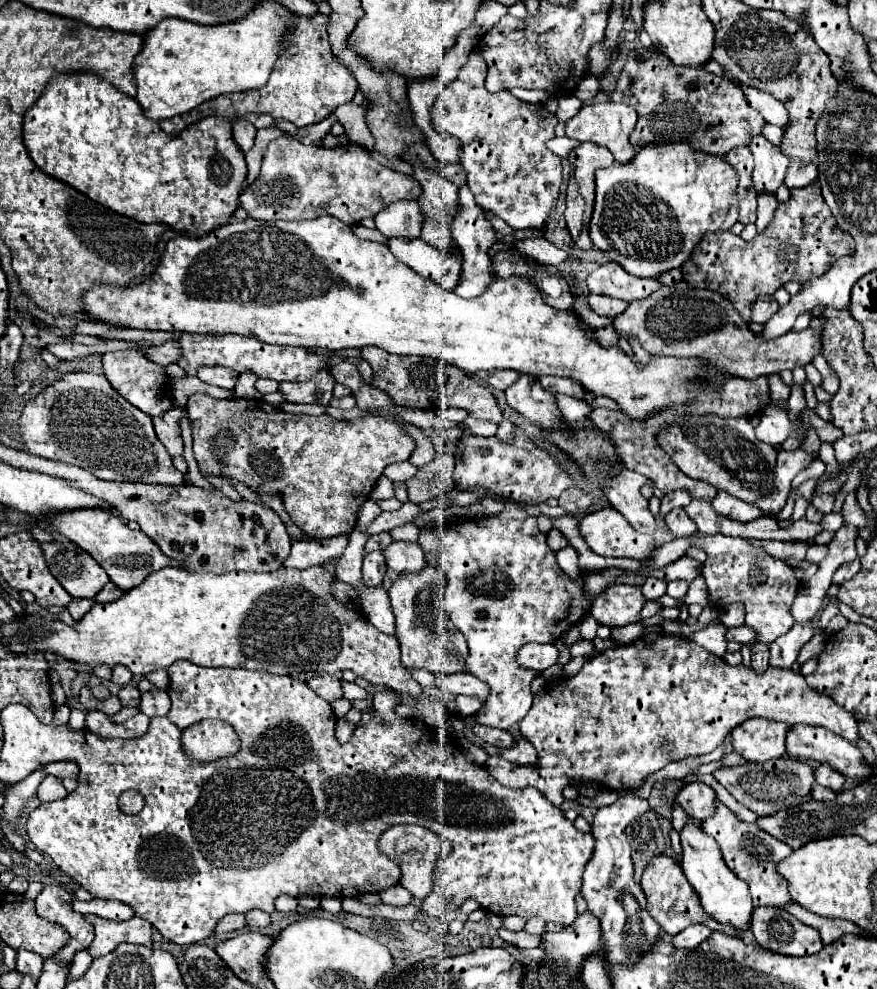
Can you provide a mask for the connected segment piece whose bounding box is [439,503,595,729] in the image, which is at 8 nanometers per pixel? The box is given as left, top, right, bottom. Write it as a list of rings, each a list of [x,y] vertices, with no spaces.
[[[509,503],[497,517],[441,523],[441,529],[441,541],[447,547],[439,555],[439,563],[445,567],[449,577],[445,587],[445,615],[455,623],[467,641],[467,671],[491,687],[491,695],[485,699],[483,707],[473,715],[473,719],[481,725],[509,729],[531,709],[533,693],[530,684],[537,674],[517,663],[515,651],[519,651],[519,647],[525,643],[553,643],[561,633],[587,615],[595,601],[585,593],[585,577],[589,573],[583,571],[577,579],[571,579],[557,565],[555,553],[547,547],[545,533],[541,533],[537,527],[537,517],[529,517],[523,509]]]

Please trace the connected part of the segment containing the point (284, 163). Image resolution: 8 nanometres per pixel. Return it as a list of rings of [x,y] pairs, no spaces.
[[[283,135],[269,143],[269,149],[265,151],[265,157],[261,163],[259,177],[241,193],[241,207],[249,213],[251,219],[261,219],[261,221],[275,221],[275,219],[301,221],[301,219],[317,219],[323,215],[331,215],[341,219],[347,225],[353,225],[365,217],[375,217],[381,209],[385,209],[395,201],[417,199],[419,191],[421,187],[417,179],[379,165],[371,157],[371,153],[361,145],[349,143],[343,147],[325,149],[321,145],[303,145]]]

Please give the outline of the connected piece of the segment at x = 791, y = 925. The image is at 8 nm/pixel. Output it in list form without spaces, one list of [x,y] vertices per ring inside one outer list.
[[[757,907],[753,911],[751,931],[761,947],[775,953],[803,957],[823,949],[817,929],[777,907]]]

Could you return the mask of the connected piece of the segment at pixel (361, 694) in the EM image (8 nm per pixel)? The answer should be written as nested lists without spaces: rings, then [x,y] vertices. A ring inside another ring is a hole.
[[[345,681],[345,683],[343,683],[343,697],[345,697],[345,699],[367,699],[369,693],[367,693],[363,687]]]

